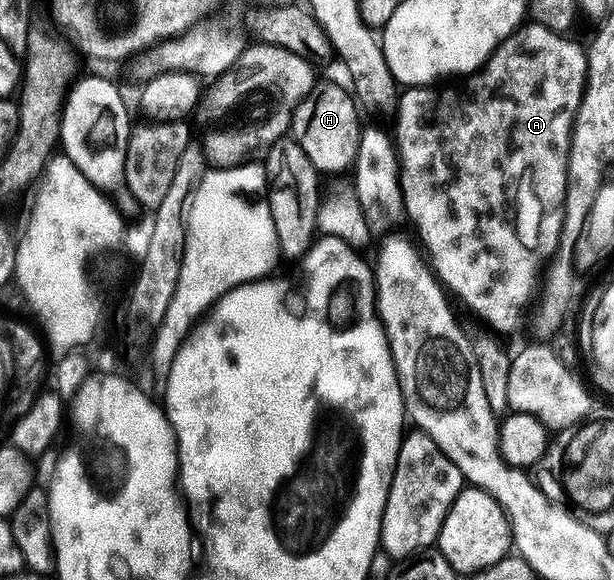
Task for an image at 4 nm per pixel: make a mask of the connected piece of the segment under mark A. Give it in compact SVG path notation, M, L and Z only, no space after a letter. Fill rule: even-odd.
M528 21L505 37L477 71L463 76L459 81L452 81L447 85L409 87L399 92L394 121L400 161L400 188L406 217L416 226L422 247L424 242L423 250L430 260L436 278L484 319L491 315L500 315L502 322L514 322L519 317L520 310L531 301L532 290L535 287L537 290L542 268L549 262L552 252L560 243L560 230L564 224L564 198L568 192L568 154L572 144L572 126L576 123L576 114L584 96L584 83L588 79L588 56L585 48L579 47L574 40L568 38L572 37L546 29L541 23Z

